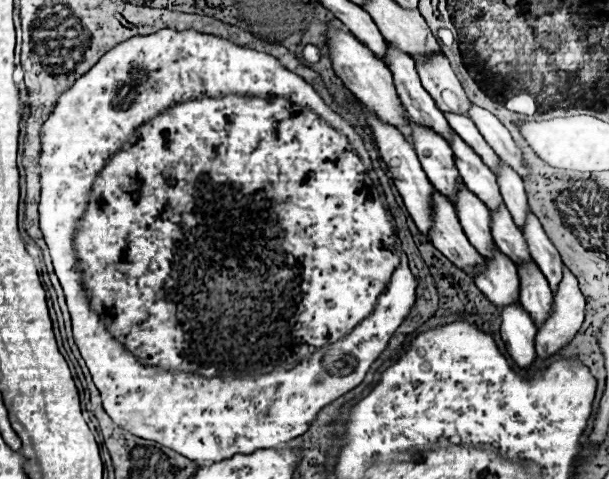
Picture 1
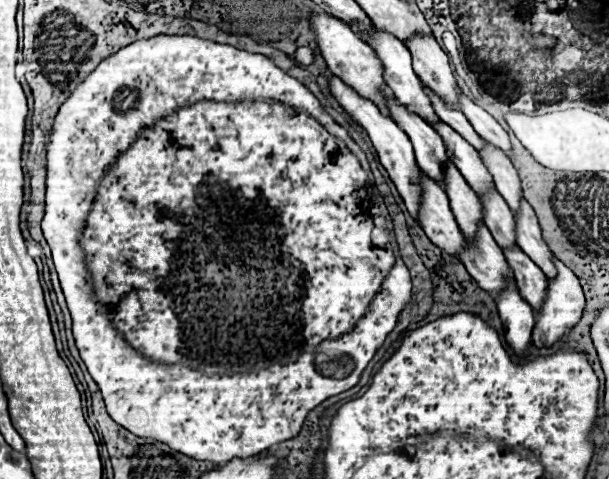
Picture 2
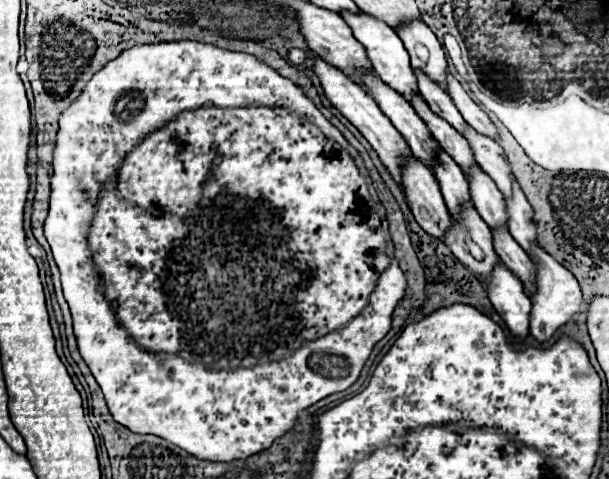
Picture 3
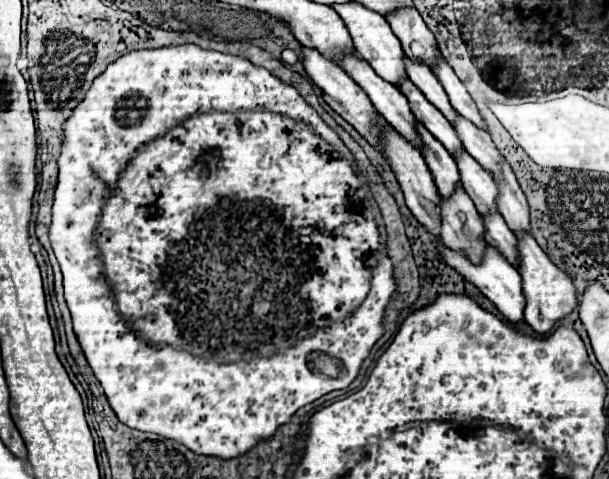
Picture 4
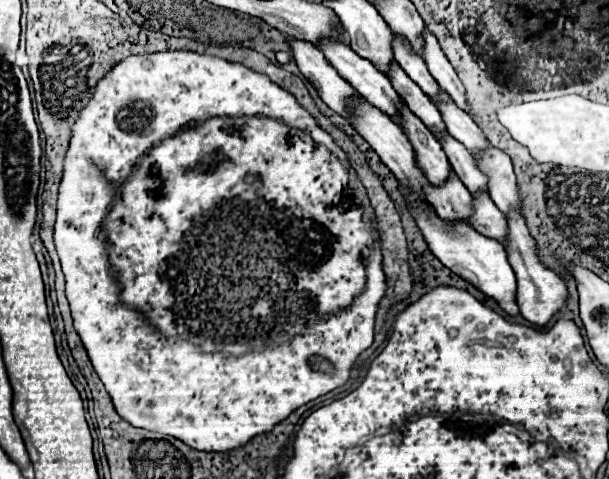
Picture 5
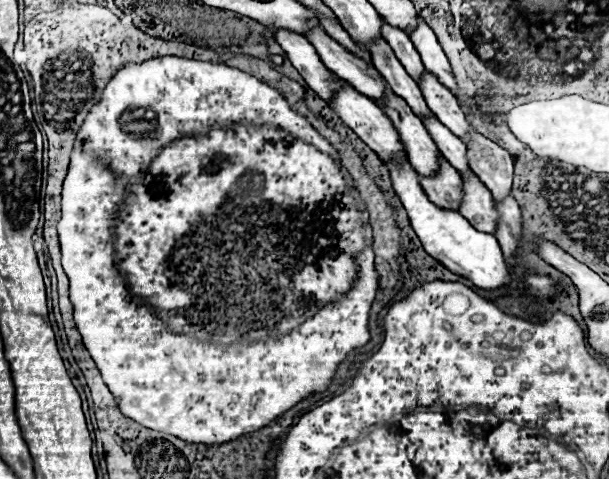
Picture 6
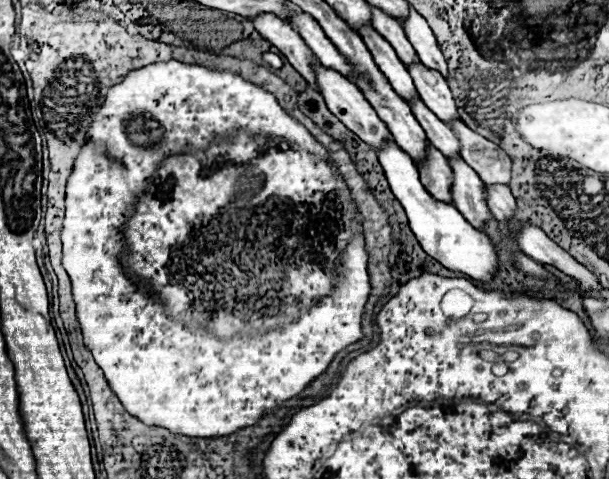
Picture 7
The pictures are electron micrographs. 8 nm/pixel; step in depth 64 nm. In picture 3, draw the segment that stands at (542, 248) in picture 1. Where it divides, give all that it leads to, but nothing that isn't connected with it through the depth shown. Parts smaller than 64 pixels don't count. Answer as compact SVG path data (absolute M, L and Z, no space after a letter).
M512 182L512 196L504 200L508 214L508 230L514 236L514 240L524 250L528 250L530 242L536 242L536 226L532 222L532 206L528 204L518 182Z

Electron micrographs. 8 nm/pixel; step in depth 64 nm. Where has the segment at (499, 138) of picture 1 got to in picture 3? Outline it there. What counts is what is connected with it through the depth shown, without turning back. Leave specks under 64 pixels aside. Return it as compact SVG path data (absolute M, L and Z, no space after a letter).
M452 74L446 76L446 86L448 86L448 94L450 94L454 106L460 110L462 118L466 120L466 124L474 126L474 130L478 130L482 134L490 134L492 138L496 138L498 136L496 126L490 122L490 118L486 116L486 112L466 94L466 90L462 88L462 84Z

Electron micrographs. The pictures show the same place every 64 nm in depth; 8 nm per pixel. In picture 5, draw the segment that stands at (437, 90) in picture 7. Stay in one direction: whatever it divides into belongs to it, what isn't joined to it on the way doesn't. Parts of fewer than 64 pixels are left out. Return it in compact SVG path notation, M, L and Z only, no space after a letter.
M444 90L438 92L438 100L432 100L432 104L440 110L446 130L454 138L458 138L470 152L478 152L488 146L488 140L482 134L482 130L474 124L474 120L464 110L460 110L454 104L454 100Z

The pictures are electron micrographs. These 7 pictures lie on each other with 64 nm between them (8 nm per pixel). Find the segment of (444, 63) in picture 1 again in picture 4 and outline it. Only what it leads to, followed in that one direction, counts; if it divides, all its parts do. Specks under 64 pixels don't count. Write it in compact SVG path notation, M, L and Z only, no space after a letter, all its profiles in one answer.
M396 8L386 16L386 20L400 38L406 56L414 58L414 62L428 62L428 66L434 62L438 54L436 38L416 8Z

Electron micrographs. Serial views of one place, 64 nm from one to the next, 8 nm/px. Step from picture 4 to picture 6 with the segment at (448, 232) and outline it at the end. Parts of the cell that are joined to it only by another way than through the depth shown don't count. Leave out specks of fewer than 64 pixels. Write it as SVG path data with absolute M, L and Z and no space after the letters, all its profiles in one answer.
M440 156L440 168L432 176L420 178L422 188L426 190L428 198L446 210L458 210L462 188L460 188L460 174L446 162L446 158Z

